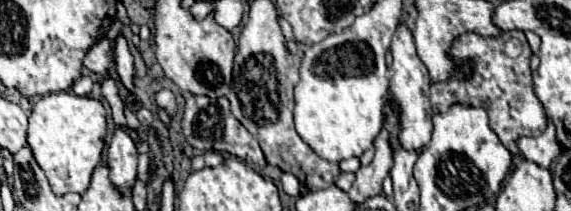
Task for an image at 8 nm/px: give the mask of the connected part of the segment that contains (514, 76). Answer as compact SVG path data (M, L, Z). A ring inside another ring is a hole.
M520 30L506 32L502 38L486 38L474 32L466 32L458 36L450 50L456 64L462 64L466 58L474 60L474 74L472 80L462 80L460 72L456 70L454 76L448 82L434 84L430 88L430 102L432 106L440 110L448 110L452 102L468 102L468 106L480 106L488 112L490 126L498 134L500 142L516 156L520 156L516 140L522 136L540 136L546 130L546 112L542 102L534 94L534 82L532 82L532 70L530 70L530 46ZM510 38L518 38L522 42L522 54L516 58L510 58L504 54L504 44Z

